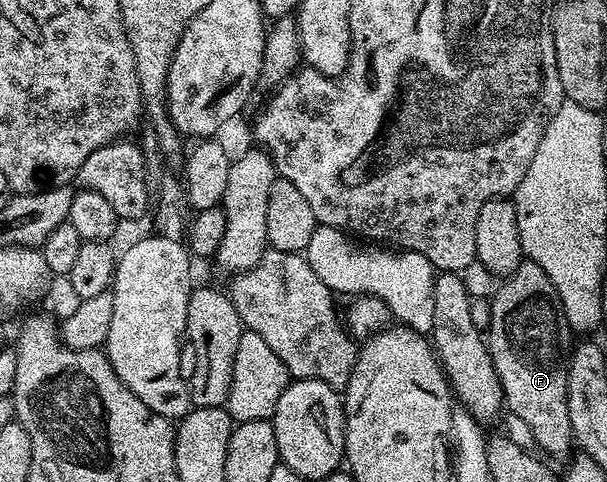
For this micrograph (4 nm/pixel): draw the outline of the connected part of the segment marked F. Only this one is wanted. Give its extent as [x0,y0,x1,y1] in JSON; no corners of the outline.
[488,260,575,455]

